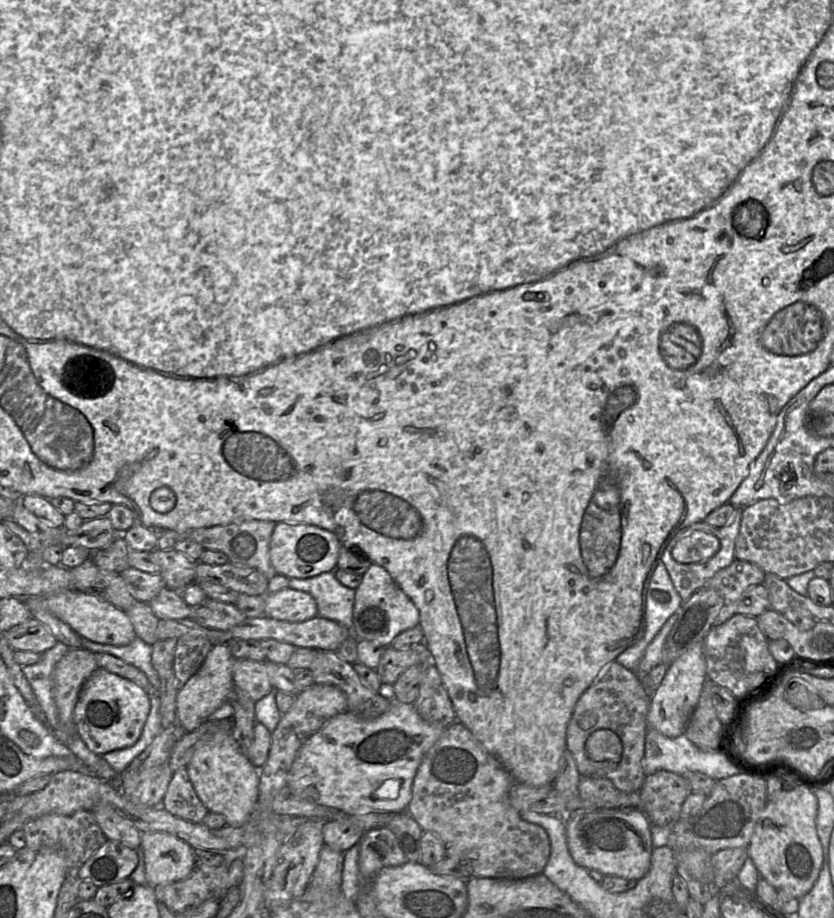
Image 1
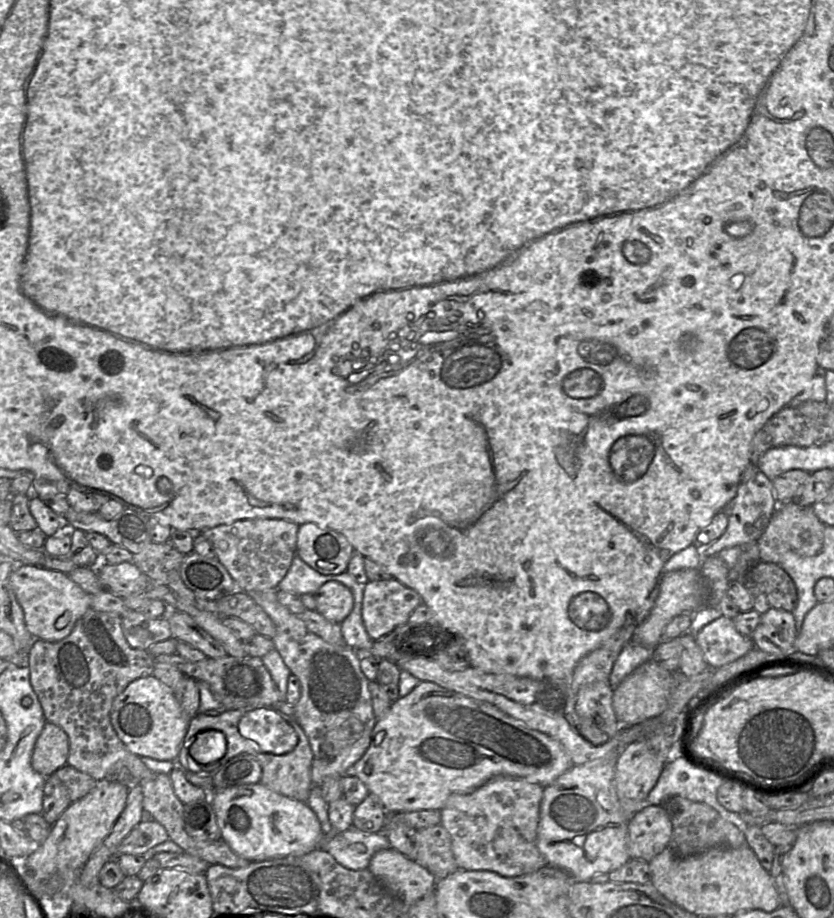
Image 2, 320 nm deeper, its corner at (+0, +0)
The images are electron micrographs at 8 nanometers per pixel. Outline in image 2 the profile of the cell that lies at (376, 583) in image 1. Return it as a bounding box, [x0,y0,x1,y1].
[362,580,423,640]

